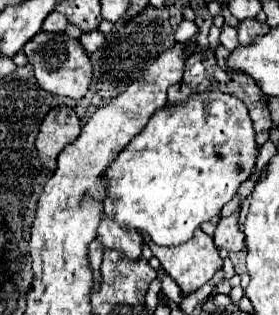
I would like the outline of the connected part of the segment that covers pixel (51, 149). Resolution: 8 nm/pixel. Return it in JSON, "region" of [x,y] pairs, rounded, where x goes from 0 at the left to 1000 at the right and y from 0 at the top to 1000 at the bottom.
{"region":[[[211,333],[183,346],[140,403],[140,429],[125,454],[147,517],[168,537],[197,537],[204,492],[240,460],[269,454],[269,441],[283,435],[283,416],[290,416],[290,390],[254,340]]]}

